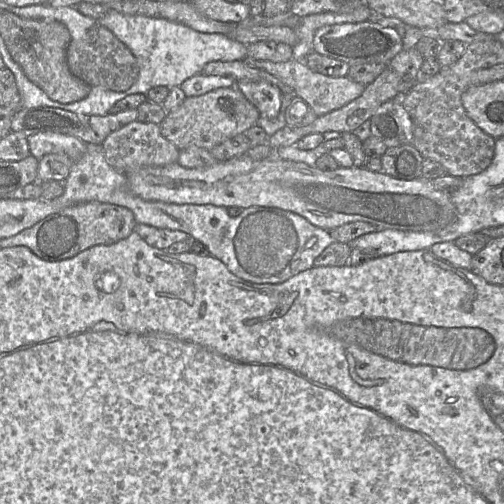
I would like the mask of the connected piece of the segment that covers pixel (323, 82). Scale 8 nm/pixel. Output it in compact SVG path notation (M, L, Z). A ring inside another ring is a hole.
M247 57L244 61L250 66L267 71L292 88L294 96L303 99L318 117L343 107L359 97L365 89L363 84L353 81L347 76L331 77L314 72L302 60L291 59L286 62L272 62Z

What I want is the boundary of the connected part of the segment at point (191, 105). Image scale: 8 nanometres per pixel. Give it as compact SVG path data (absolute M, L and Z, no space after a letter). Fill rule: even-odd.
M233 86L186 97L180 106L167 113L159 125L161 134L179 149L197 146L209 151L225 140L257 126L259 117L259 110Z

